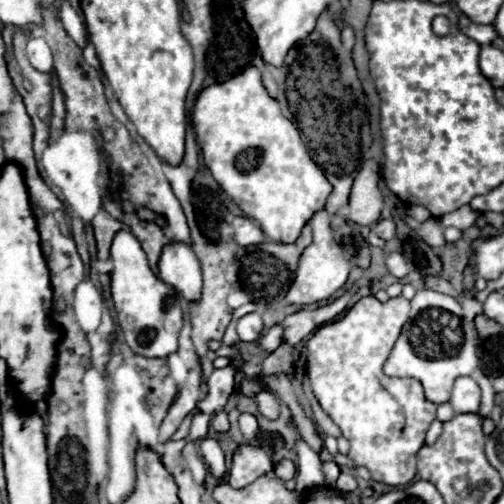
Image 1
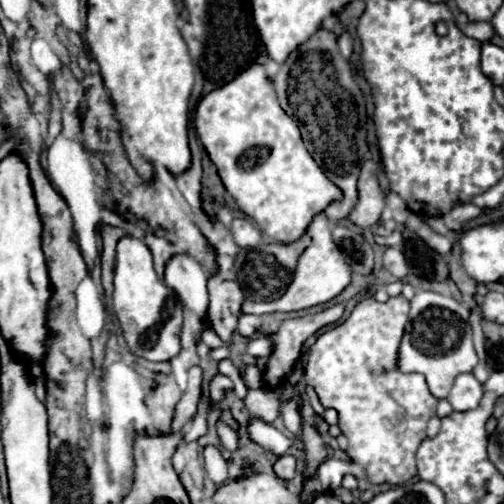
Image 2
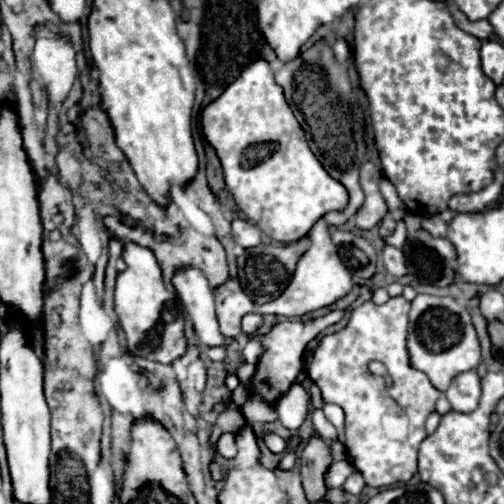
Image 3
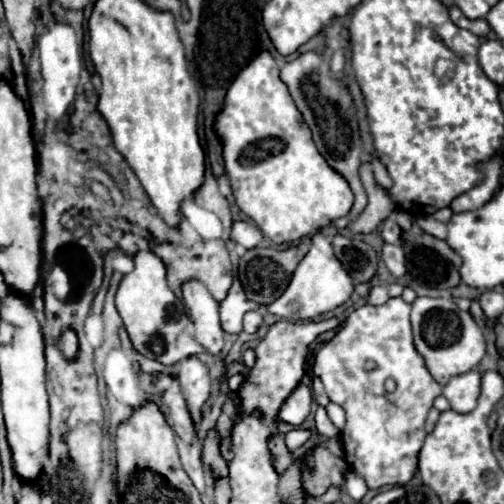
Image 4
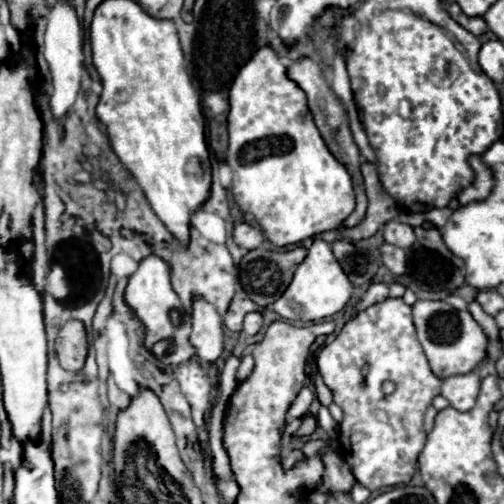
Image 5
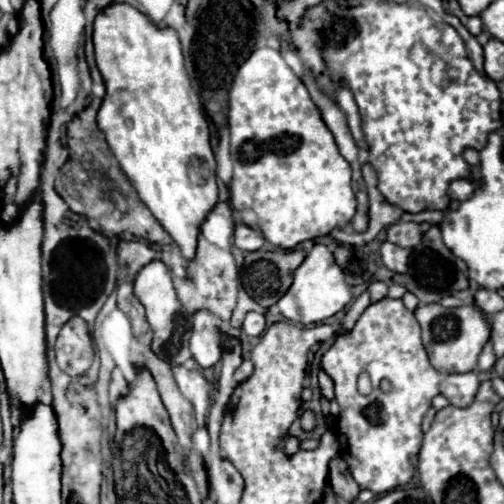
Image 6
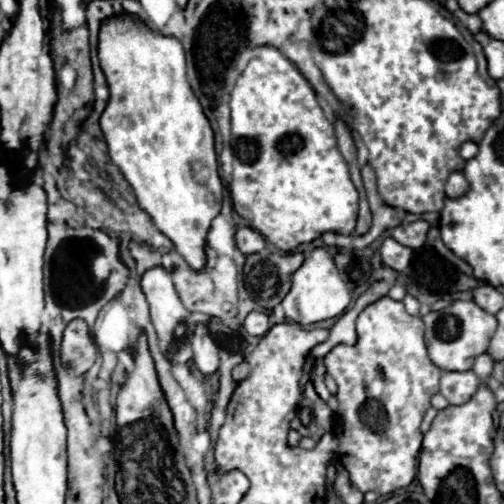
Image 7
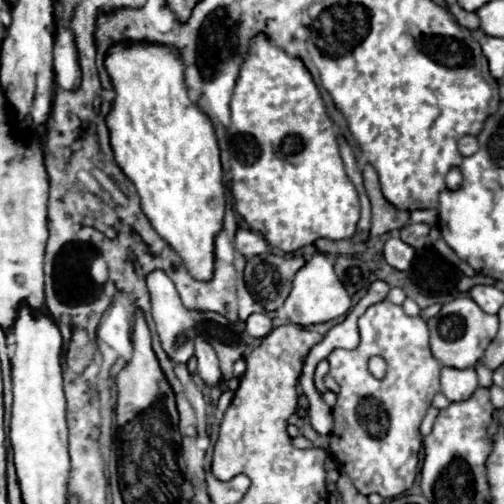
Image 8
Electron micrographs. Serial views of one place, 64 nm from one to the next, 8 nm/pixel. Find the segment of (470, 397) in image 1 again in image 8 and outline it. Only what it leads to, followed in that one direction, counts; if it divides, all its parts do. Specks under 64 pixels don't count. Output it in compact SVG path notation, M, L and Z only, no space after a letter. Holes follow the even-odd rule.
M442 368L440 374L440 384L442 384L442 394L450 402L462 402L472 396L472 392L478 388L478 376L474 368L458 370L458 368Z

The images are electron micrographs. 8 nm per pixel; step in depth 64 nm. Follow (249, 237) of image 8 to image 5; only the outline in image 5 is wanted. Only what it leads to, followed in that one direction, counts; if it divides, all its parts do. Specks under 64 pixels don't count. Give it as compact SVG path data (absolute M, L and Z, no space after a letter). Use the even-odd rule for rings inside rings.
M236 222L234 224L234 242L240 246L240 248L246 248L246 250L254 250L262 244L264 236L262 236L262 230L256 228L256 226L250 226L246 222Z

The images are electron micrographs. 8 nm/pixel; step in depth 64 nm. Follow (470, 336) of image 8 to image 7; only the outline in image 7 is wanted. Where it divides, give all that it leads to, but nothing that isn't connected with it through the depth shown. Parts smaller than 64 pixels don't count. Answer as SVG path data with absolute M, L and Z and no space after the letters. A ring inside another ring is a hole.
M456 300L452 306L444 310L430 310L422 316L424 322L424 340L426 348L430 354L430 360L440 368L440 370L470 370L474 366L474 358L486 352L490 338L496 330L496 318L488 312L484 312L480 306L474 302L464 302Z

